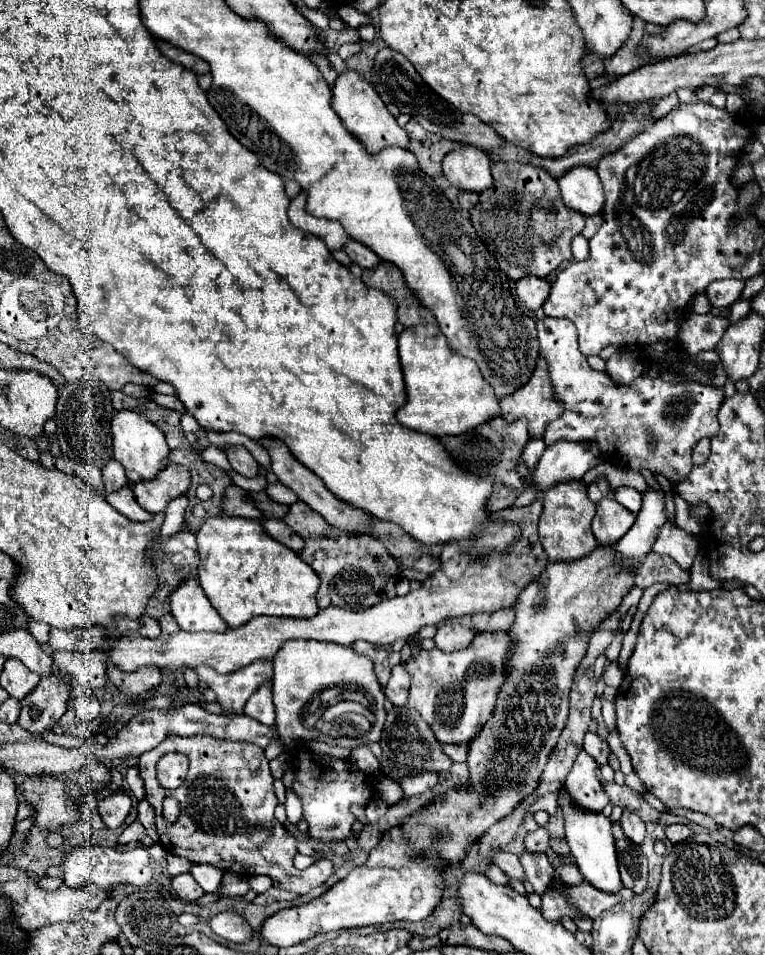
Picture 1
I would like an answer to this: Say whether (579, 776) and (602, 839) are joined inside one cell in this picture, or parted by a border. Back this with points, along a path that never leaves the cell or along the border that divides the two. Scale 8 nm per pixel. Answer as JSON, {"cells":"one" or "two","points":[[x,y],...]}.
{"cells":"two","points":[[562,789],[563,792],[568,794],[568,797],[572,800],[572,803],[575,804],[575,806],[583,808],[584,811],[602,813]]}

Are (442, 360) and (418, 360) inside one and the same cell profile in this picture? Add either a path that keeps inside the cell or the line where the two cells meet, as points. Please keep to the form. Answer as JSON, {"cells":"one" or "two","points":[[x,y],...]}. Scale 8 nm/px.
{"cells":"one","points":[[439,355]]}

